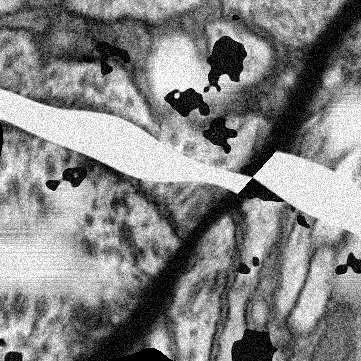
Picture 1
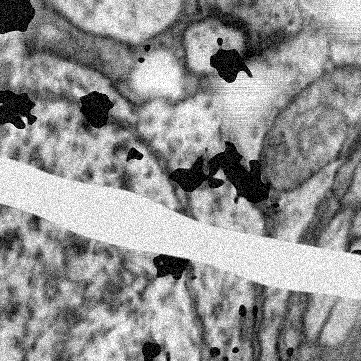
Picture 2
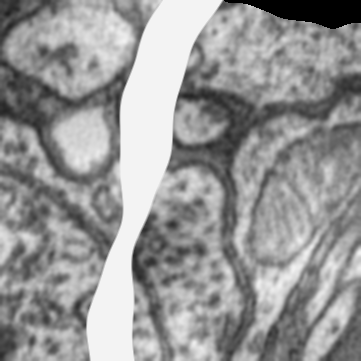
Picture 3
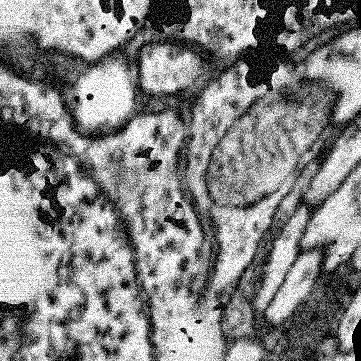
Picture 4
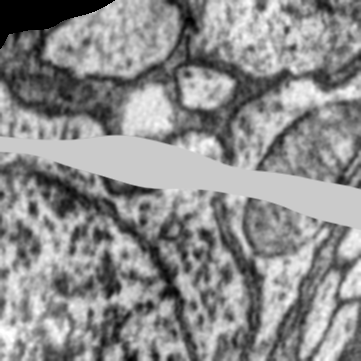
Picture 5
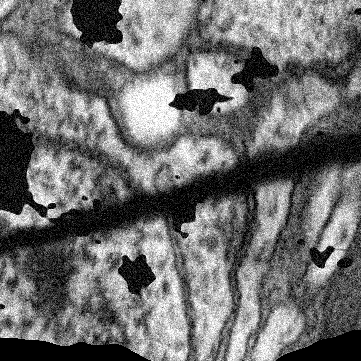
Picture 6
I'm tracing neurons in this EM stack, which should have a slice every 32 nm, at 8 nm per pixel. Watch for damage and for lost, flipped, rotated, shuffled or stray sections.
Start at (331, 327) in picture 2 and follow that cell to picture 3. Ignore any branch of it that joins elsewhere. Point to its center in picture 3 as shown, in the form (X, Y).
(336, 320)

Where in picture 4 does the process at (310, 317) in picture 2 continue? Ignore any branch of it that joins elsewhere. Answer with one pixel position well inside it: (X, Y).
(285, 254)

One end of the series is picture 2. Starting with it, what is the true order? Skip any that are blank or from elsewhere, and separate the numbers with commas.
2, 1, 5, 4, 6, 3

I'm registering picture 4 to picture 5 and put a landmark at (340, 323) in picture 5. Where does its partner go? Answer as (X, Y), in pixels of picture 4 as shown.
(295, 278)

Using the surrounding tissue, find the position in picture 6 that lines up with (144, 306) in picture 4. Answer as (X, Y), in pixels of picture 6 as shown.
(179, 261)

